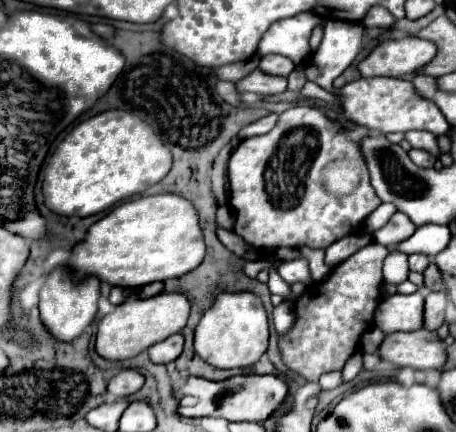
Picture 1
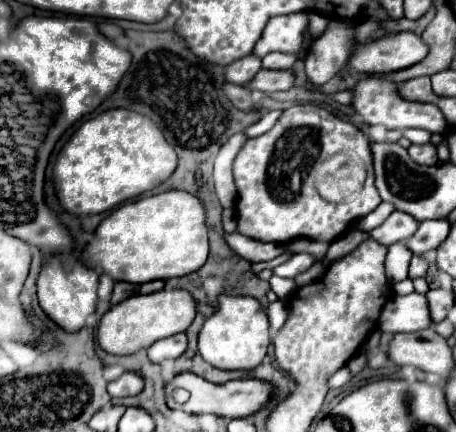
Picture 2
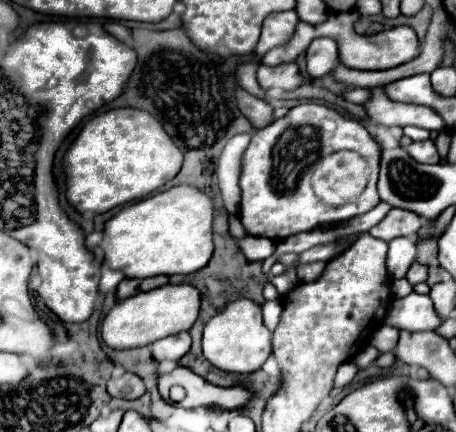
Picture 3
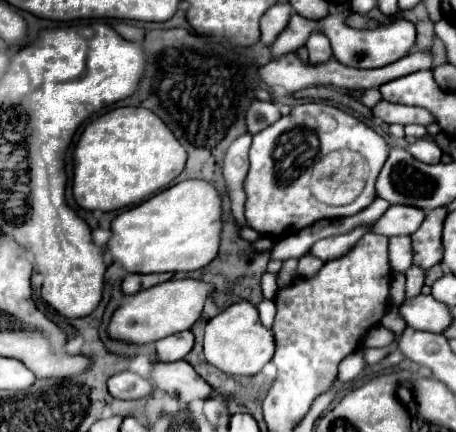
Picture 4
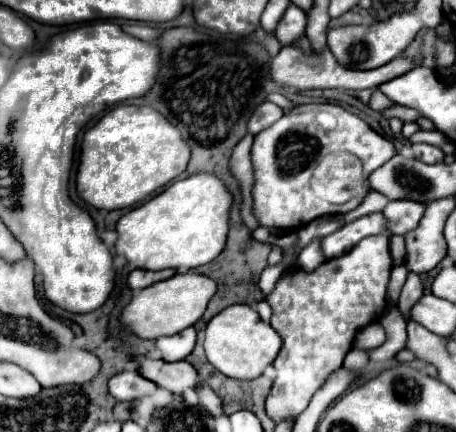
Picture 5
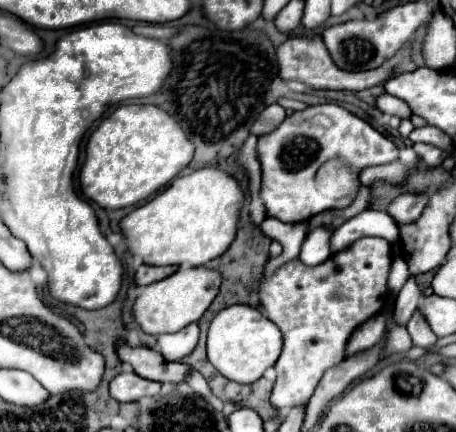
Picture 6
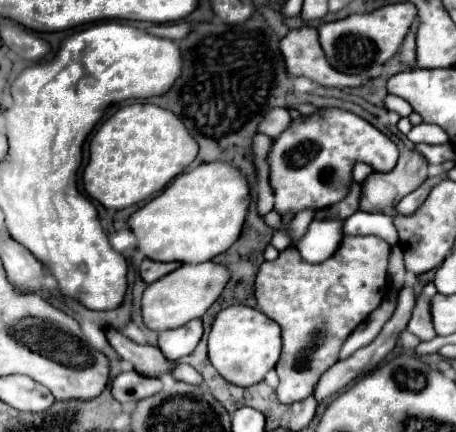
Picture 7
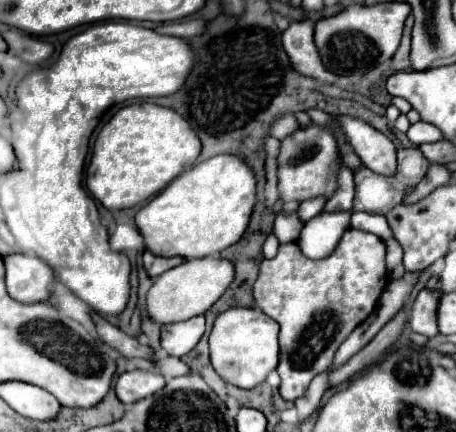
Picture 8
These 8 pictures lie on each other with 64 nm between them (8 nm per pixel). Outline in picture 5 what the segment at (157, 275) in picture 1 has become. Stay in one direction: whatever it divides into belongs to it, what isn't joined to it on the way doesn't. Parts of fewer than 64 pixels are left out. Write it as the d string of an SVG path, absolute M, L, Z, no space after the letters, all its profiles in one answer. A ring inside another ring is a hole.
M200 172L184 180L176 180L162 194L130 210L118 220L116 252L124 254L130 266L144 270L204 266L224 250L230 208L232 192L214 174Z

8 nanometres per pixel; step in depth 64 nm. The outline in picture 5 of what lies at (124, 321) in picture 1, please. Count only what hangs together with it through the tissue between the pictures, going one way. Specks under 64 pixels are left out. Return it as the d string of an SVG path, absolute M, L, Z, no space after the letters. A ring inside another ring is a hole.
M178 272L168 280L156 282L140 290L122 312L122 324L136 332L140 338L156 340L160 336L172 336L192 326L204 314L210 298L216 294L216 282L204 274Z

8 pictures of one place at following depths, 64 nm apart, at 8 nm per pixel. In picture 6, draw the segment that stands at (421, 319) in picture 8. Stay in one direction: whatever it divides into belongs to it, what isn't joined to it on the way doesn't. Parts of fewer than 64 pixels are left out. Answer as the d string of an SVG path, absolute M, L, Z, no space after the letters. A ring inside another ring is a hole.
M420 310L414 312L414 316L410 318L410 322L406 324L414 346L422 346L422 348L430 348L436 342L436 334L428 328L428 322L424 320L424 316L420 316Z

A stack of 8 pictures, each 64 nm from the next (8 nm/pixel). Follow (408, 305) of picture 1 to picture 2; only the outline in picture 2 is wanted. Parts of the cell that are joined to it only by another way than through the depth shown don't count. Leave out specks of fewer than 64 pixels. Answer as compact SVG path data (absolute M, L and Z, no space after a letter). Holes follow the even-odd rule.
M424 294L394 296L380 314L380 330L384 332L418 332L432 326L428 300Z

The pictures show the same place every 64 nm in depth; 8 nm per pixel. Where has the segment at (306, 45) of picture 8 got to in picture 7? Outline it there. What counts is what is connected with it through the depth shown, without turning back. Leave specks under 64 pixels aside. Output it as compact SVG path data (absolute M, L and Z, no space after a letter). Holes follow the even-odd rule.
M302 26L302 28L290 30L280 40L280 50L286 60L286 70L292 76L306 76L330 88L348 88L348 86L360 86L366 82L366 78L342 74L328 64L320 48L316 28Z

